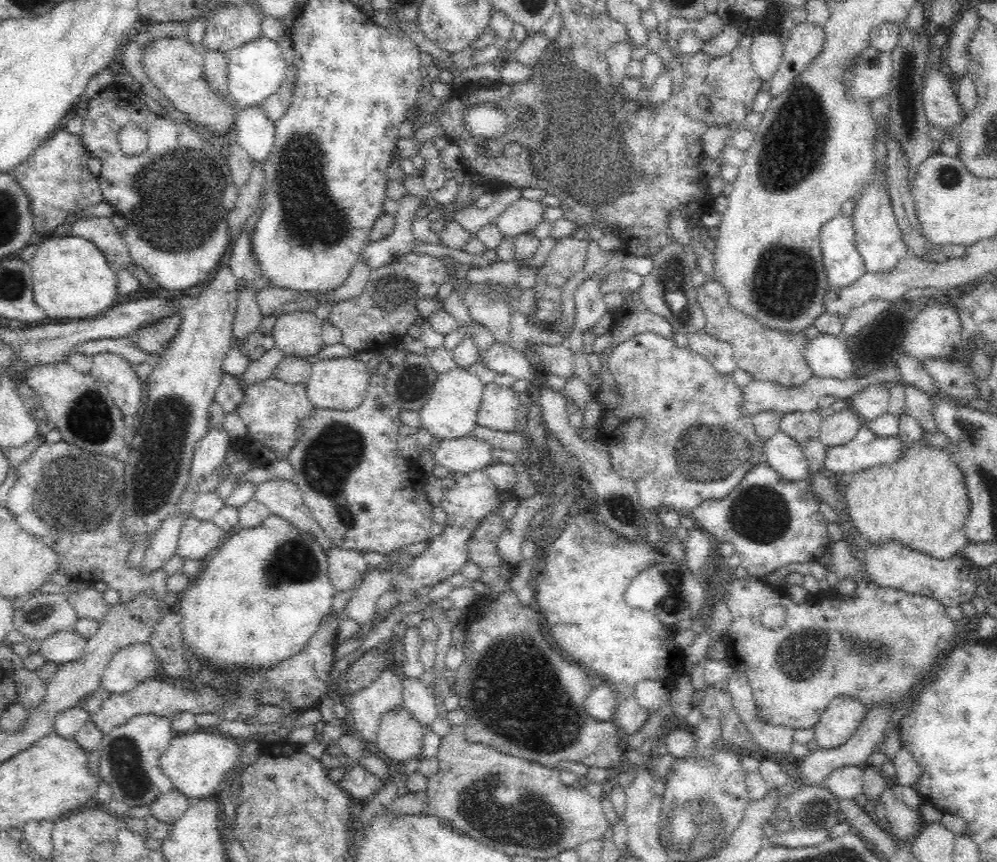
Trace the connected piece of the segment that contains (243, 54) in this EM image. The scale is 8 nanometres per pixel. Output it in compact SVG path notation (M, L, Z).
M266 37L257 38L234 50L227 58L228 98L232 101L232 107L239 112L260 106L267 98L278 92L285 81L287 67L279 44Z

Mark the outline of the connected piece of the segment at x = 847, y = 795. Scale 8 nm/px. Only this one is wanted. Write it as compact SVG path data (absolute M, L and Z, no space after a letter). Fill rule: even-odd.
M847 766L835 770L822 784L829 788L839 799L855 800L863 794L863 770Z

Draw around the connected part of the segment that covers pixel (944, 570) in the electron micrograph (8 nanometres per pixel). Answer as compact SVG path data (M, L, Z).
M890 542L884 548L868 545L865 569L869 580L878 587L902 590L912 596L931 597L946 608L957 607L962 603L972 604L973 598L979 594L978 587L968 577L973 567L962 555L940 560L922 552L909 550L898 542Z

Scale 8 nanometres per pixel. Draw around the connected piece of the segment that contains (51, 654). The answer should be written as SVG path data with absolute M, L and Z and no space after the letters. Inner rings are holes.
M70 629L57 632L41 641L39 653L46 662L63 665L80 659L86 645L87 641Z

